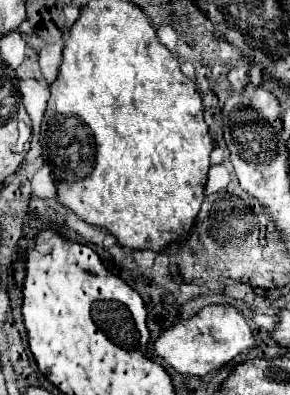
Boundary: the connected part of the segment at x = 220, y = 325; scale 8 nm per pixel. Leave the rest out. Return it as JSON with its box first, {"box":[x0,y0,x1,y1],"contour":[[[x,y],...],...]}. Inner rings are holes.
{"box":[155,304,253,376],"contour":[[[209,304],[189,320],[179,320],[167,328],[155,342],[155,354],[185,376],[205,376],[207,372],[229,364],[235,356],[249,352],[253,346],[253,330],[239,308],[229,304]]]}

